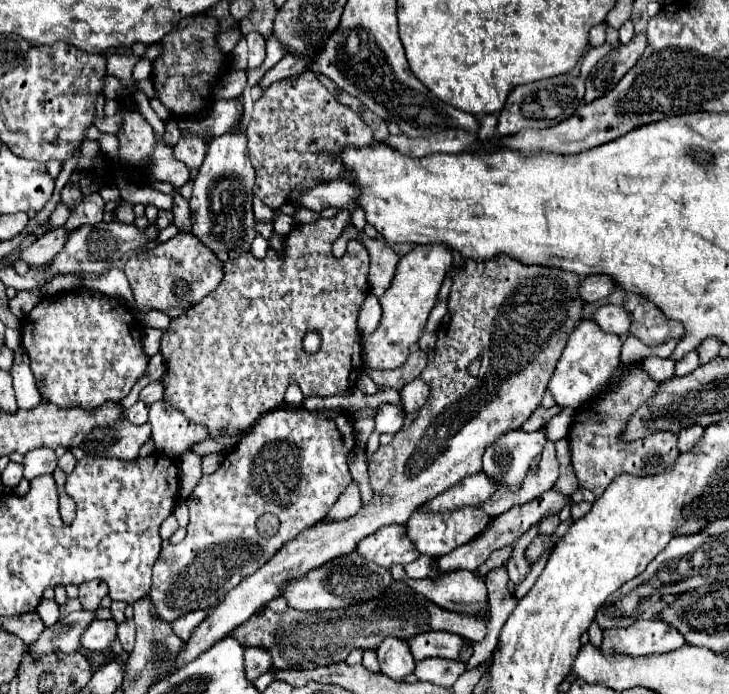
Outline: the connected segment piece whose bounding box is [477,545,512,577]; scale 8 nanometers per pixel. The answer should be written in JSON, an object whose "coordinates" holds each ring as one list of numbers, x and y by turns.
{"coordinates":[[506,546,495,550,489,558,477,569,480,576,485,576,489,571,496,567,503,566,504,562,512,554,512,546]]}

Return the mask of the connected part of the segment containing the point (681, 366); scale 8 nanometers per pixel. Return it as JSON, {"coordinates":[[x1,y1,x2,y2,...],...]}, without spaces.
{"coordinates":[[690,351,688,355,684,355,684,357,676,363,674,373,676,373,678,377,682,377,682,375,692,373,696,367,698,367,698,351]]}

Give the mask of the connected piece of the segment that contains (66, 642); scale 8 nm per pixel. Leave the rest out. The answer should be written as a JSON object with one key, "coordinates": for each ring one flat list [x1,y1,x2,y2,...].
{"coordinates":[[76,611,56,621,52,627,46,627,36,645,28,645,28,653,32,655,48,655,48,653,72,653,80,647,80,635,84,627,94,621,94,611]]}

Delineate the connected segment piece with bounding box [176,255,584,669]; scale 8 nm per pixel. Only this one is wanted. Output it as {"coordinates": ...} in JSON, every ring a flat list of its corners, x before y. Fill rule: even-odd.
{"coordinates":[[498,255,490,261,464,259,462,267,452,271,452,279,454,283,450,289,448,313,444,315,444,319,436,329,438,343,428,353,428,365,420,375,432,387,430,397,426,405,416,413,416,417,410,423,406,421,406,425,394,435,392,443,380,445,378,451,370,457,368,475,370,475,372,501,368,505,362,505,360,511,346,521,320,519,312,527,306,527,296,539,286,543,254,575,244,579,232,591,228,591,224,601,210,611,204,623,186,641,186,649,182,651,180,659,176,659,176,669,190,663,206,649,210,649,218,639,224,639,224,635,228,635,238,625,248,621,254,613,258,613,262,607,266,607,268,601,278,599,280,589,288,579,302,577,310,569,316,569,334,557,352,553,364,537,372,535,374,531,378,531,388,523,406,523,420,505,432,501,436,495,456,485,464,477,478,473,482,469,480,463,486,447,492,441,496,441,496,437,502,435,504,431,518,429,538,409,540,399,554,373,556,361,564,351,568,335,580,323,580,313,584,307,584,303,578,299,580,277,552,267,538,267,538,265,526,267,516,259],[480,355,482,355,480,373,474,377,468,373,468,365]]}

